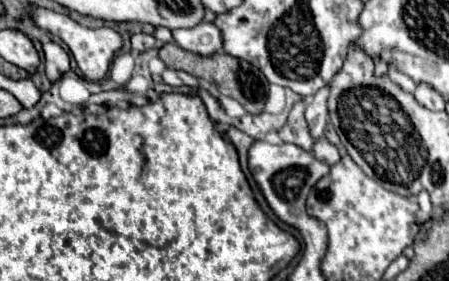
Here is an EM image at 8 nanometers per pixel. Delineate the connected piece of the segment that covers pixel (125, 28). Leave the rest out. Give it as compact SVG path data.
M107 22L107 26L111 26L113 30L117 30L125 42L123 50L129 52L129 36L135 32L145 32L145 34L153 34L153 26L151 24L141 24L141 22Z

